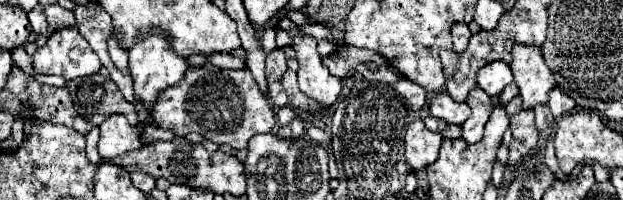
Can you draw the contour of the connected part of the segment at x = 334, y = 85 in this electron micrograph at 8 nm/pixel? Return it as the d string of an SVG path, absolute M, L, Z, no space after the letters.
M281 21L279 29L291 35L293 41L291 47L297 53L297 63L299 63L297 71L299 89L305 95L317 99L321 105L331 107L341 93L341 79L333 77L329 69L325 69L321 55L317 51L317 39L305 37L299 25L295 25L293 21Z

